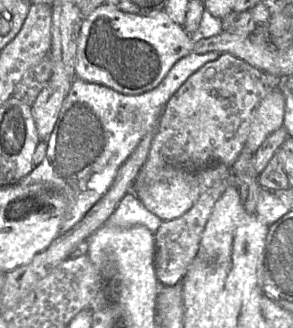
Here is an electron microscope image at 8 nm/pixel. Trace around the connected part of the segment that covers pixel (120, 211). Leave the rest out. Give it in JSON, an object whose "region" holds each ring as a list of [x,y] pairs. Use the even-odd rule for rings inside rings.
{"region":[[[130,191],[122,198],[106,223],[126,228],[145,226],[155,233],[162,220],[145,208],[135,194]]]}

